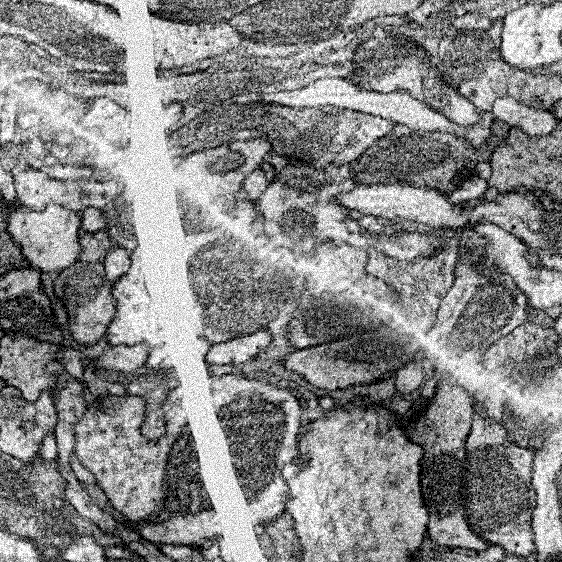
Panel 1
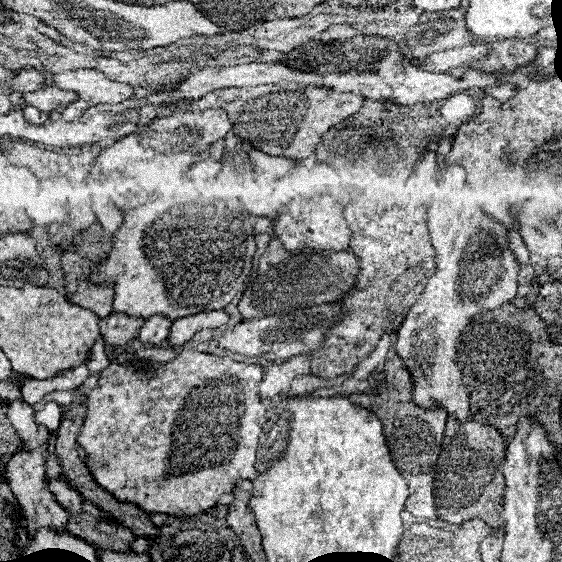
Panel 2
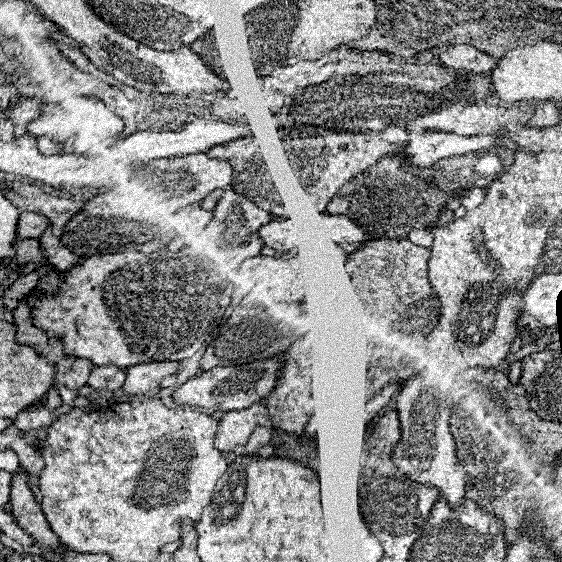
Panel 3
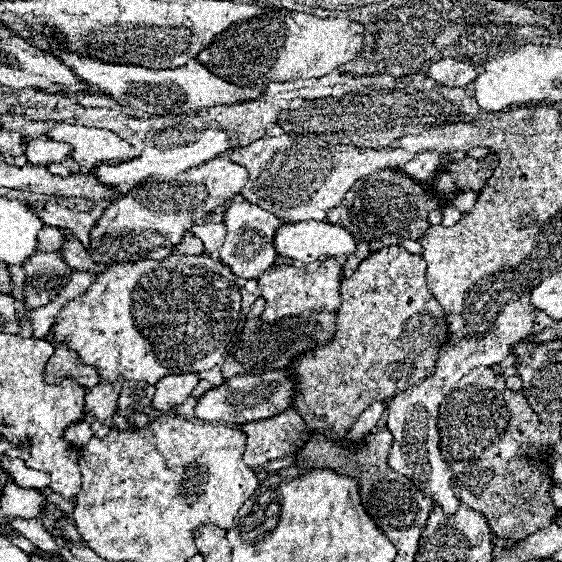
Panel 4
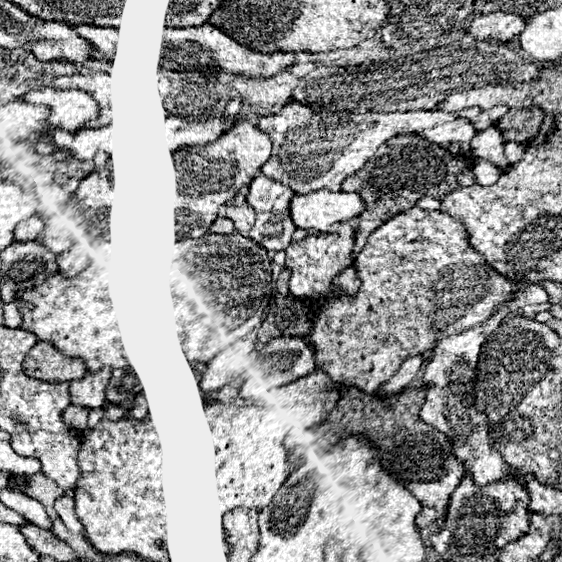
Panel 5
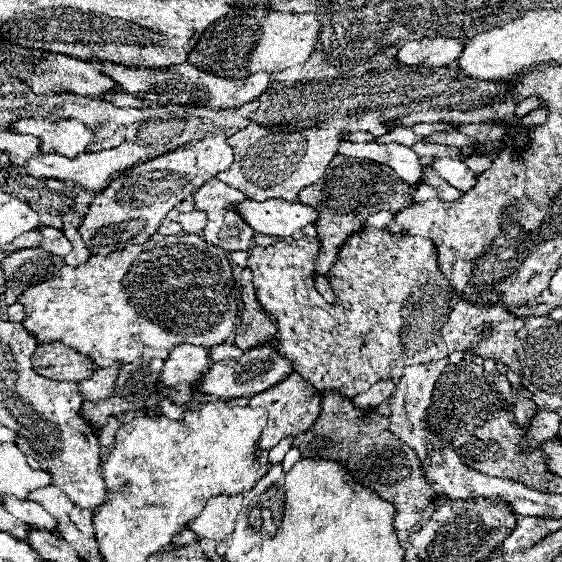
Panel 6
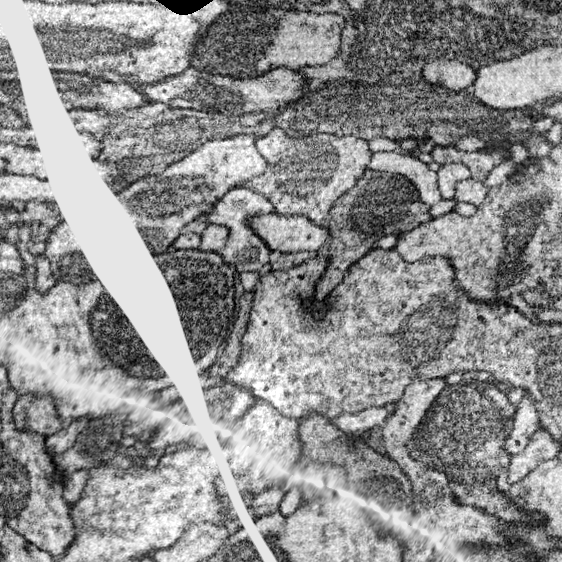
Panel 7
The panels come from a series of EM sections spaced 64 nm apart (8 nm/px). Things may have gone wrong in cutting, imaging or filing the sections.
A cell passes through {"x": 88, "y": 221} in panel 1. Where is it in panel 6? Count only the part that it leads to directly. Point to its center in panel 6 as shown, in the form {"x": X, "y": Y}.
{"x": 30, "y": 240}

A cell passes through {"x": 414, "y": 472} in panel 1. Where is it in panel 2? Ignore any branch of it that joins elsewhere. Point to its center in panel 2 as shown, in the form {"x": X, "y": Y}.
{"x": 329, "y": 505}

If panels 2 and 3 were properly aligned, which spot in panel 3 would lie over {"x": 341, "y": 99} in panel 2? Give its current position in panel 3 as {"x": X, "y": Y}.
{"x": 356, "y": 151}

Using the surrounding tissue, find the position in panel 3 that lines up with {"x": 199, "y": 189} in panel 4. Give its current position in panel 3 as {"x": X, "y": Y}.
{"x": 182, "y": 178}

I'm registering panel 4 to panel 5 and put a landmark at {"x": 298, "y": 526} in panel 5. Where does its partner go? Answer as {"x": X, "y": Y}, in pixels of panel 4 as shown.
{"x": 265, "y": 545}

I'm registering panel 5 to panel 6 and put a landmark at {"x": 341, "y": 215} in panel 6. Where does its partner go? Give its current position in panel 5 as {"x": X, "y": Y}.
{"x": 378, "y": 202}

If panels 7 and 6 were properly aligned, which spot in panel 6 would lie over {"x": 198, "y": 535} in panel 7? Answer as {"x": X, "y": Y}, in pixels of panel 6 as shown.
{"x": 216, "y": 501}

